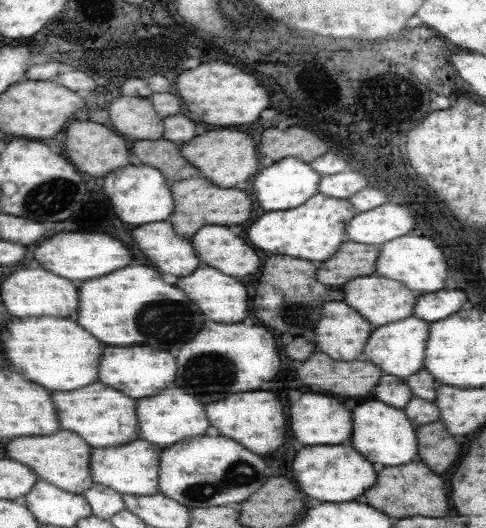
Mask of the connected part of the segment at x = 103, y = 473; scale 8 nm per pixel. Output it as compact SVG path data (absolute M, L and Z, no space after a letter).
M141 439L141 441L133 441L133 445L121 445L121 447L117 445L117 447L93 449L93 451L97 451L95 453L97 457L93 457L93 461L90 461L90 468L92 469L93 479L96 483L110 487L125 495L145 496L160 493L161 447L157 447L157 445Z

